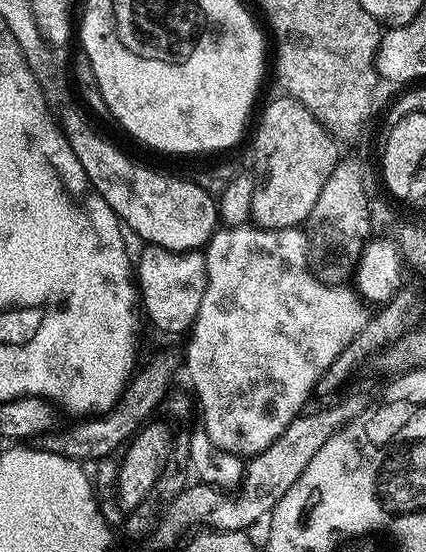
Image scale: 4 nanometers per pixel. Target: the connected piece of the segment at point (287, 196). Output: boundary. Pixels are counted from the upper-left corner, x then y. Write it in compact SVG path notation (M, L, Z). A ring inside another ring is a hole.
M285 94L279 95L279 100L274 100L262 112L262 117L258 120L258 129L254 132L254 168L253 175L256 177L254 194L252 198L252 220L259 228L297 228L305 225L312 214L312 206L316 206L316 198L320 198L320 190L324 190L324 182L328 182L328 174L338 165L340 159L339 141L330 135L329 130L318 121L310 109L305 108L298 100L293 100Z

